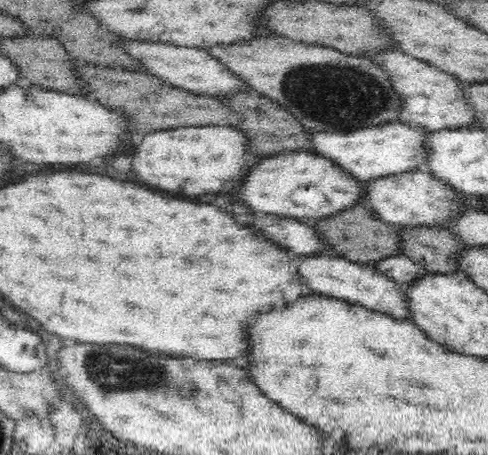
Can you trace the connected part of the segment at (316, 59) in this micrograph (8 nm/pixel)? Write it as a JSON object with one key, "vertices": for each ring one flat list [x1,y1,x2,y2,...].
{"vertices":[[274,35,250,42,216,45,207,51,219,58,232,72,239,74,243,80,247,80,251,88,285,106,306,128,316,133,349,133,397,122,405,105,405,99,395,90,391,76,377,62,369,57,354,56,329,46,296,42]]}

